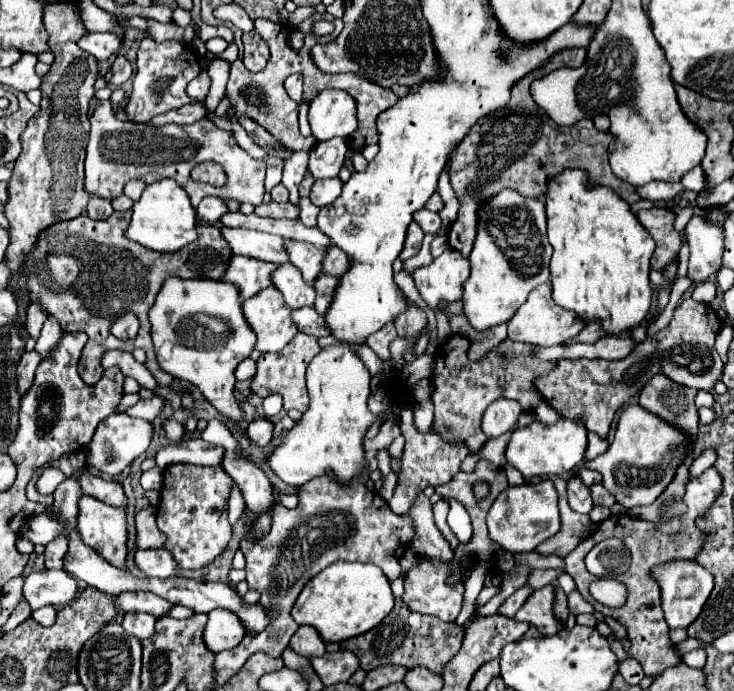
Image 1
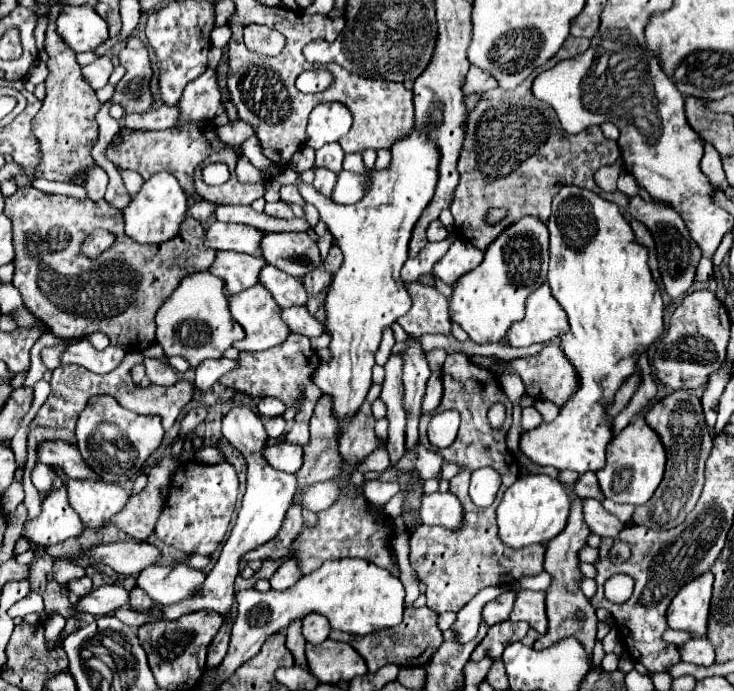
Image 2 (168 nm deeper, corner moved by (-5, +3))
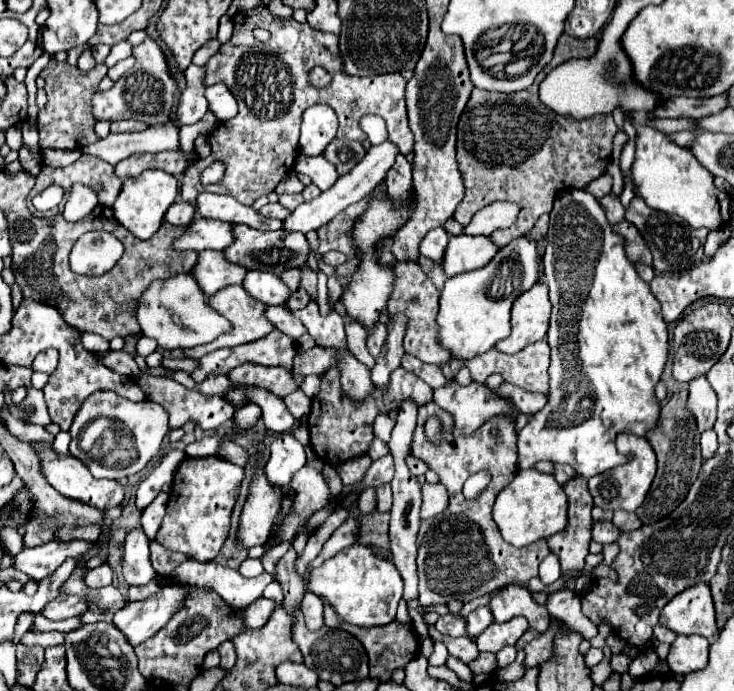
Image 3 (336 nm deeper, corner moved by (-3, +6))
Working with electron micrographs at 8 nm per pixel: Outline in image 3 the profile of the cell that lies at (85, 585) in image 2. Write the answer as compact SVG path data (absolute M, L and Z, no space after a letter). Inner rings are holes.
M104 563L104 565L96 567L96 569L90 569L86 573L86 585L88 587L96 589L96 587L106 587L110 583L112 583L112 569L110 569L108 563Z

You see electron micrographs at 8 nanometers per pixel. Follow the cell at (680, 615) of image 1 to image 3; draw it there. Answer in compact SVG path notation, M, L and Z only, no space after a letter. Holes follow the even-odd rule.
M698 583L678 593L660 613L660 625L678 635L702 635L712 639L718 633L710 587Z

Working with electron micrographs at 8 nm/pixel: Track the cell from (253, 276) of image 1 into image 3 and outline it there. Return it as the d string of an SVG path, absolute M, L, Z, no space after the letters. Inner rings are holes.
M200 251L198 261L192 269L192 277L200 283L204 297L214 295L218 289L236 285L244 279L246 269L240 265L228 263L220 251Z

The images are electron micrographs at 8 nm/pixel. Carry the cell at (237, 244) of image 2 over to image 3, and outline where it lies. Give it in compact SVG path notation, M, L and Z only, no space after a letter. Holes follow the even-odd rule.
M198 219L190 221L186 231L174 239L172 247L176 251L204 251L204 249L224 249L234 241L232 225L214 221L214 219Z

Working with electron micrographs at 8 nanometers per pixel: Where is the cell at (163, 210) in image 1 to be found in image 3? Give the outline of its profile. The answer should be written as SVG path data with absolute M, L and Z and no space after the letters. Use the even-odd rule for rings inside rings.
M142 171L138 177L126 179L122 183L120 195L118 195L116 203L112 205L114 219L122 227L126 227L134 237L150 239L158 231L158 227L164 219L164 213L174 203L176 195L178 195L178 181L174 175L170 175L166 171Z

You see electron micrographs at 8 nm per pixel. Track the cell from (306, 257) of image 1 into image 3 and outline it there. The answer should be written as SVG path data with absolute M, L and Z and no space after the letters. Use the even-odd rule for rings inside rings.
M232 225L234 229L234 245L228 245L222 253L226 257L226 261L242 265L248 271L268 271L274 275L280 275L286 269L292 267L302 267L304 261L308 259L308 241L306 235L302 233L284 233L282 229L278 231L270 231L270 233L262 233L258 229L250 229L248 225Z

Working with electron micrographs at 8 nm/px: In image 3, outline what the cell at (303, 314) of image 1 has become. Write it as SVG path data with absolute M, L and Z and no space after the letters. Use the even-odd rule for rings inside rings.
M268 307L266 319L274 325L274 329L286 333L292 339L298 339L300 335L306 333L306 327L296 317L292 317L286 307Z

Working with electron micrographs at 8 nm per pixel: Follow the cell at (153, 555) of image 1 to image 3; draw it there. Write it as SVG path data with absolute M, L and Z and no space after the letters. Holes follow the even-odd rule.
M50 541L46 545L38 545L32 549L22 549L18 555L14 555L14 569L30 575L36 581L42 581L50 573L54 573L66 557L80 557L86 555L94 543L90 541Z

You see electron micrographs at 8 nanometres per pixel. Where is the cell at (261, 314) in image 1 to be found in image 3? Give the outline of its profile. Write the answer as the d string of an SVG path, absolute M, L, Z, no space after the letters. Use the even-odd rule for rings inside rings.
M230 285L226 289L220 289L218 293L214 293L214 297L208 297L208 305L218 311L220 315L224 315L230 323L232 323L232 329L230 333L222 335L222 337L216 337L216 341L212 343L206 343L206 345L200 345L200 347L194 347L194 349L184 349L182 355L188 357L188 359L200 359L202 355L210 353L210 351L216 351L220 347L236 347L236 345L242 345L242 343L250 343L250 341L256 341L256 339L262 339L266 337L274 327L268 323L268 319L264 317L264 309L266 305L250 299L246 295L246 291L242 289L242 285Z

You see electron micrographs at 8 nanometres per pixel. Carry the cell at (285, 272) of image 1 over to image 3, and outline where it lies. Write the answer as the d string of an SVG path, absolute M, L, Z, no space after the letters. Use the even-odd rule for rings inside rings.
M248 271L242 287L254 301L260 301L264 305L284 305L290 295L282 279L266 271Z

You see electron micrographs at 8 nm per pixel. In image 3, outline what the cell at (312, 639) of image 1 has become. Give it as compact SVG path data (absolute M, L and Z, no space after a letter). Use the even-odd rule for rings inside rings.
M306 593L304 599L302 599L302 611L304 611L304 619L306 619L306 627L310 631L316 631L324 625L324 619L322 619L322 613L324 613L324 607L322 607L322 601L318 595L314 593Z

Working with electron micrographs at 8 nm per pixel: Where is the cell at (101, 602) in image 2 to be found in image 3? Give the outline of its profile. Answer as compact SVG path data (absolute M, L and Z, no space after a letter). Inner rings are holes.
M58 595L54 601L50 601L42 609L42 615L52 621L62 621L62 619L76 617L76 615L84 613L86 605L88 605L86 599L80 599L76 595Z

